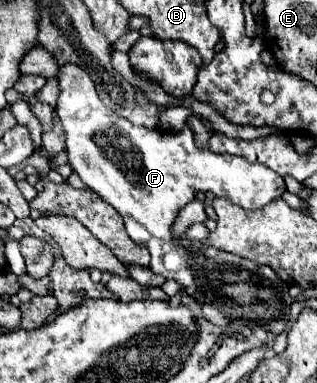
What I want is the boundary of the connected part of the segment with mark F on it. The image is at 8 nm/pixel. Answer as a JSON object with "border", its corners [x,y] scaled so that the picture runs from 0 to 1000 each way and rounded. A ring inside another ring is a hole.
{"border":[[[186,167],[180,188],[186,261],[180,303],[205,334],[218,433],[249,454],[268,486],[306,501],[394,574],[394,601],[432,637],[457,637],[476,663],[470,700],[565,736],[640,799],[640,820],[672,846],[785,830],[823,856],[868,872],[899,862],[924,778],[893,736],[849,695],[811,695],[741,663],[685,653],[647,632],[659,601],[609,585],[571,627],[546,627],[539,585],[558,554],[634,496],[666,496],[691,517],[716,517],[773,548],[811,548],[899,501],[893,465],[830,428],[785,428],[767,407],[678,402],[634,392],[609,371],[609,345],[584,329],[571,345],[508,345],[426,329],[338,282],[300,240],[300,219],[274,188],[237,167]],[[647,757],[691,757],[691,778],[647,778]]]}

